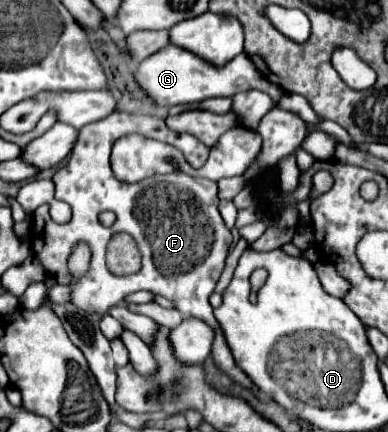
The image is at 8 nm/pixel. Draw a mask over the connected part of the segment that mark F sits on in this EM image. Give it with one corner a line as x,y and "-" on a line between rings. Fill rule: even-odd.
114,113
106,119
94,121
80,129
78,141
72,149
70,161
60,167
52,181
56,185
56,199
66,201
72,207
72,219
76,223
76,229
68,229
68,223
60,225
54,223
48,215
48,205
38,207
32,213
34,225
30,227
30,247
34,257
40,261
44,271
58,279
60,285
70,283
70,273
66,267
70,249
78,241
86,241
92,249
92,261
88,273
82,277
80,283
76,283
72,297
74,305
88,311
90,315
106,315
110,307
116,307
122,303
126,293
134,291
150,291
156,295
162,295
174,303
174,309
178,309
184,319
196,317
212,327
214,331
214,343
210,357
214,365
226,373
234,383
246,387
256,397
260,397
258,387
252,379
248,379
242,369
234,363
234,357
226,345
226,339
222,335
222,327
218,325
212,307
208,303
208,297
212,295
218,277
224,269
224,259
228,255
228,249
232,245
232,233
226,229
220,213
218,213
218,195
216,195
216,183
208,179
194,179
182,173
172,175
156,175
152,179
144,179
138,185
126,185
120,183
112,169
110,169
110,147
118,137
124,133
142,133
146,137
164,137
166,143
186,143
186,145
202,145
196,137
186,139
186,133
176,133
166,127
166,123
158,117
150,115
128,115
128,113
-
106,209
112,209
116,213
116,221
112,227
104,227
98,219
98,215
-
116,233
130,233
132,239
138,245
138,251
142,253
142,269
132,275
114,275
106,261
106,247
110,243
110,237

